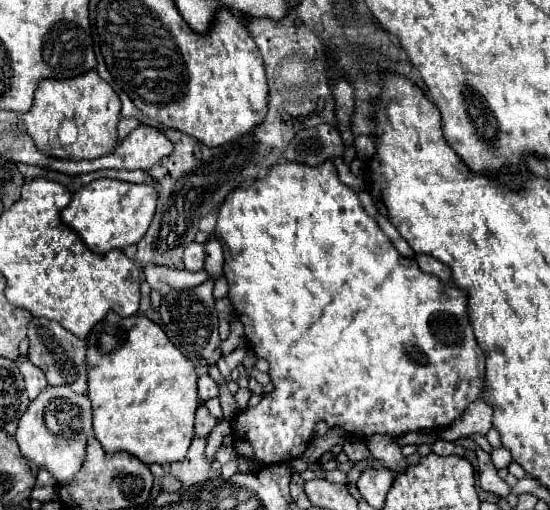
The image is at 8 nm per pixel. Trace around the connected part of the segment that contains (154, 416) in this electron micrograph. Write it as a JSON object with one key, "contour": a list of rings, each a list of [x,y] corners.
{"contour":[[[113,310],[91,330],[87,338],[89,398],[93,402],[95,438],[107,452],[129,452],[145,464],[171,464],[183,460],[193,440],[193,420],[199,406],[195,364],[167,338],[163,328],[149,318],[123,318]]]}

